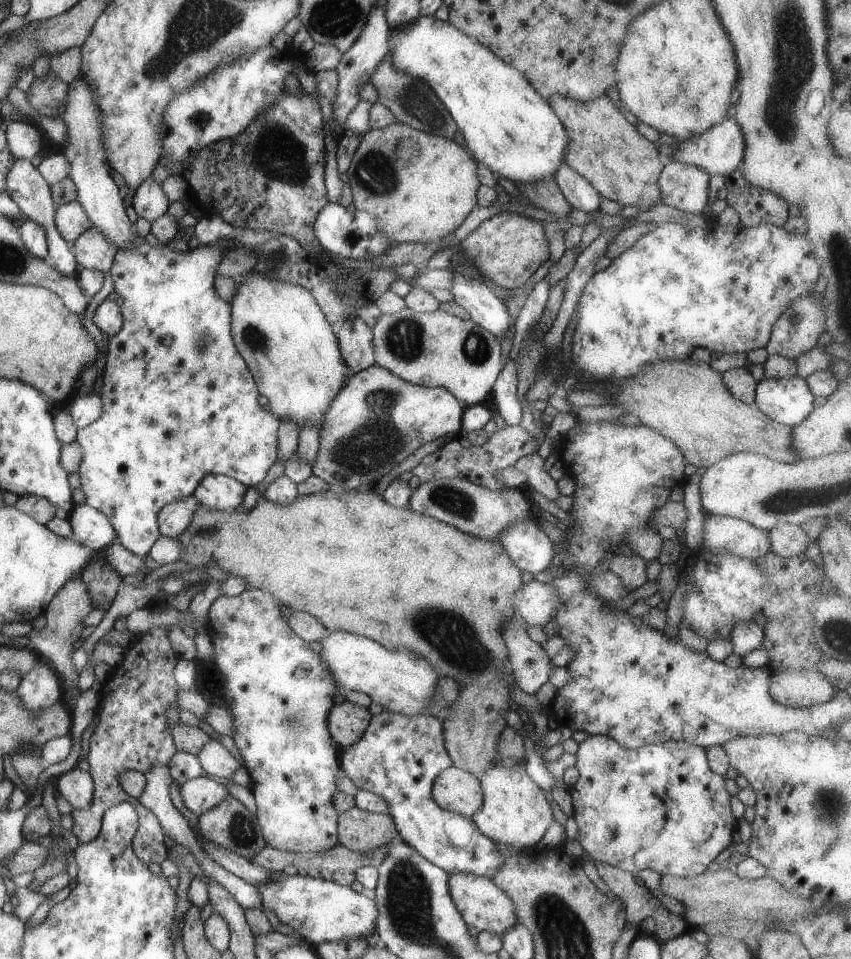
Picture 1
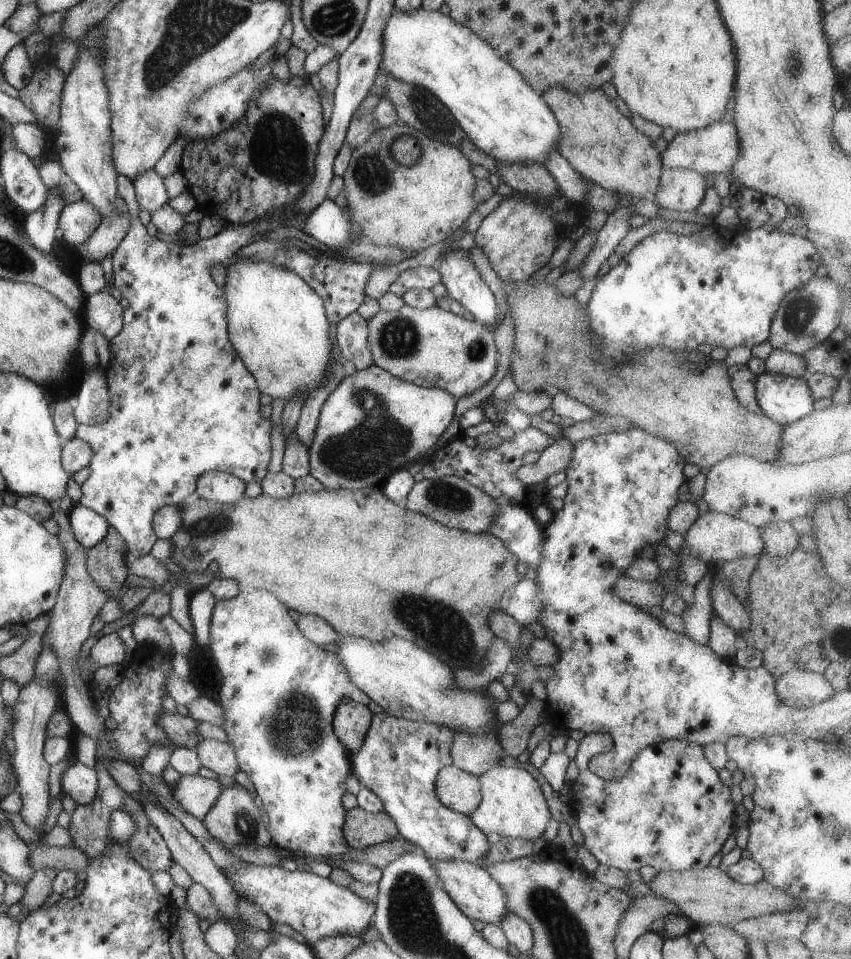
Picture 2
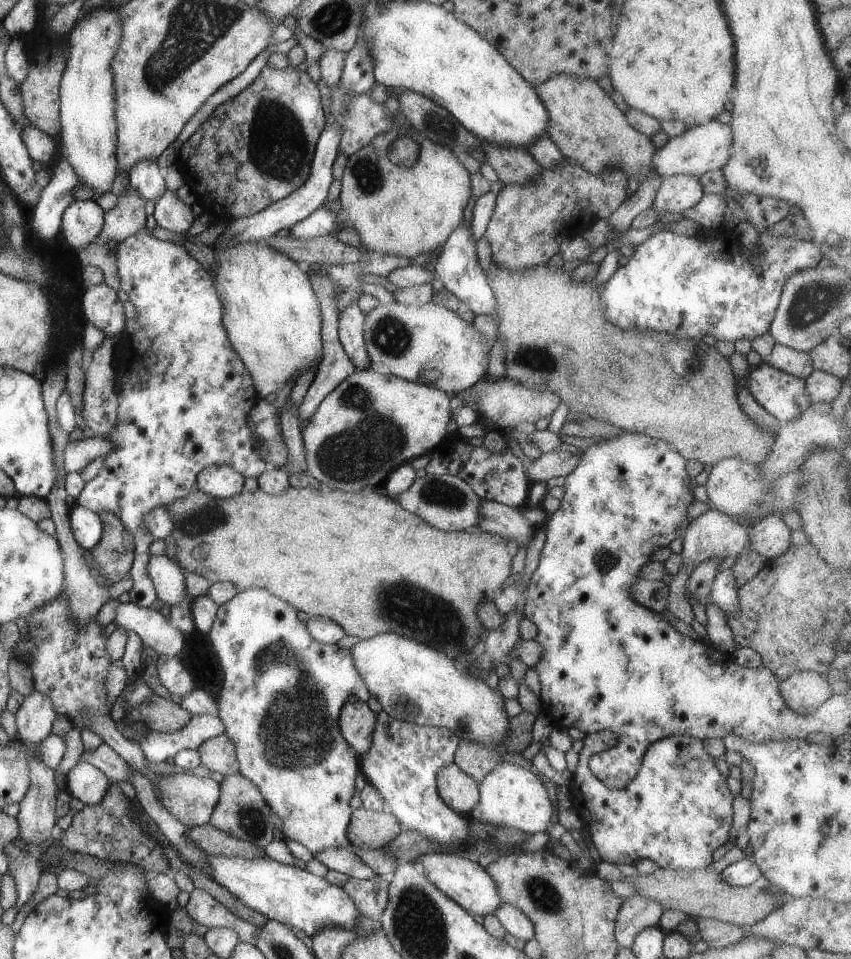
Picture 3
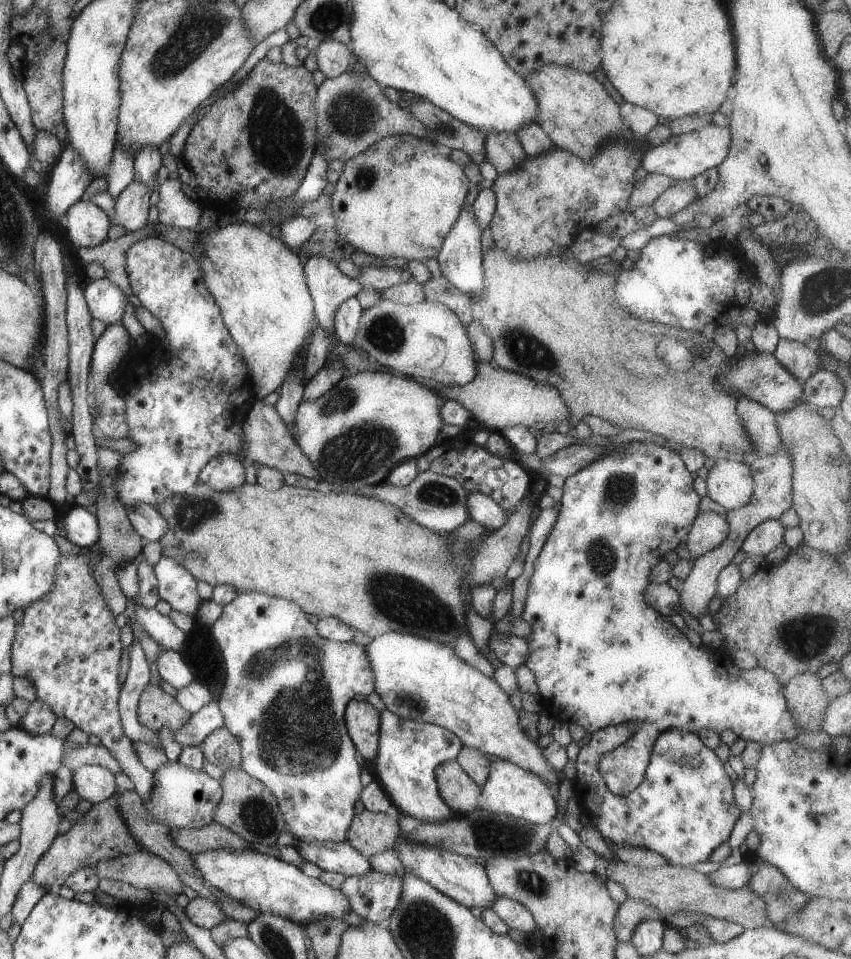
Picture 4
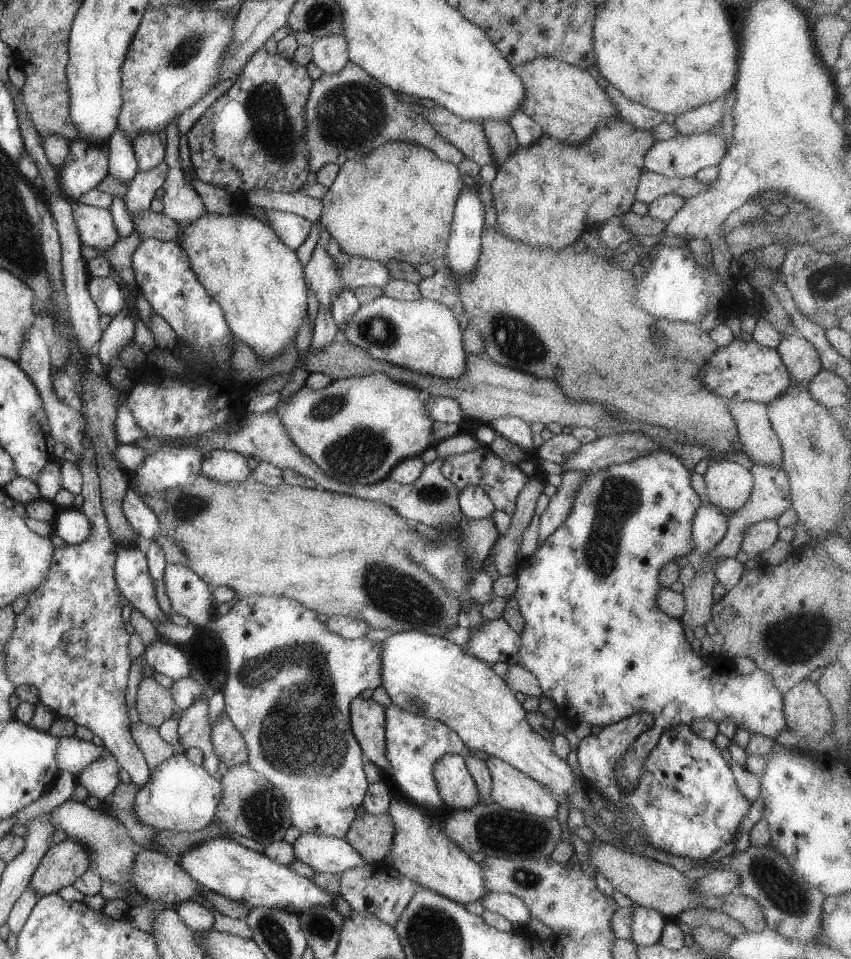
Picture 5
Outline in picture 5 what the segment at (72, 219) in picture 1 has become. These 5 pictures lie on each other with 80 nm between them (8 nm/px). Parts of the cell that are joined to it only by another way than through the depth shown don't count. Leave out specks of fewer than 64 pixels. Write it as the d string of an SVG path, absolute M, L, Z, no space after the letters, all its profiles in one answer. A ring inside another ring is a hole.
M72 201L71 206L82 245L108 252L119 239L110 210L77 201Z

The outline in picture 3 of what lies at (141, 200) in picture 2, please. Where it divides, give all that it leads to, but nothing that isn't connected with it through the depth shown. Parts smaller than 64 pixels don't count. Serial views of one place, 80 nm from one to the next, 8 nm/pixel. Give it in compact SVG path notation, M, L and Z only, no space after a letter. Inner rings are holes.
M154 159L137 162L129 170L129 184L139 192L146 202L148 200L157 201L157 198L162 196L167 189L164 177L163 170L158 167L158 163Z

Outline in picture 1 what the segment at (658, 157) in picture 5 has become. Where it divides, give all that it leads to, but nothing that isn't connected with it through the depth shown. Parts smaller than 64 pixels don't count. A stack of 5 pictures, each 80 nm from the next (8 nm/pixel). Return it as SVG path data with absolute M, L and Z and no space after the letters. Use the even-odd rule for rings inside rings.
M725 118L702 134L680 141L679 148L669 159L685 165L692 165L706 171L710 176L720 174L728 176L738 170L739 164L744 158L746 143L740 125L734 120Z

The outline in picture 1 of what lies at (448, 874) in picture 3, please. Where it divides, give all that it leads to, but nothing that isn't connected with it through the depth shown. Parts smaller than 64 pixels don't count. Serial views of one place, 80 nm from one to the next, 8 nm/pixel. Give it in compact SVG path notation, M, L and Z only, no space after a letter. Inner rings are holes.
M465 872L450 873L448 886L458 912L470 928L474 926L480 931L494 931L502 937L505 930L518 924L512 899L490 877Z

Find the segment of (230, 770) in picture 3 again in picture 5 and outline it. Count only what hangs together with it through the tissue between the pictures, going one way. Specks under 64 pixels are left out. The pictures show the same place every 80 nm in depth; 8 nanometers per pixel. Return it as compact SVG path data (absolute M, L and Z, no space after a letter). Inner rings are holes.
M223 713L211 726L213 746L221 762L226 763L228 768L240 763L248 763L249 751L242 734L234 727L230 718Z

